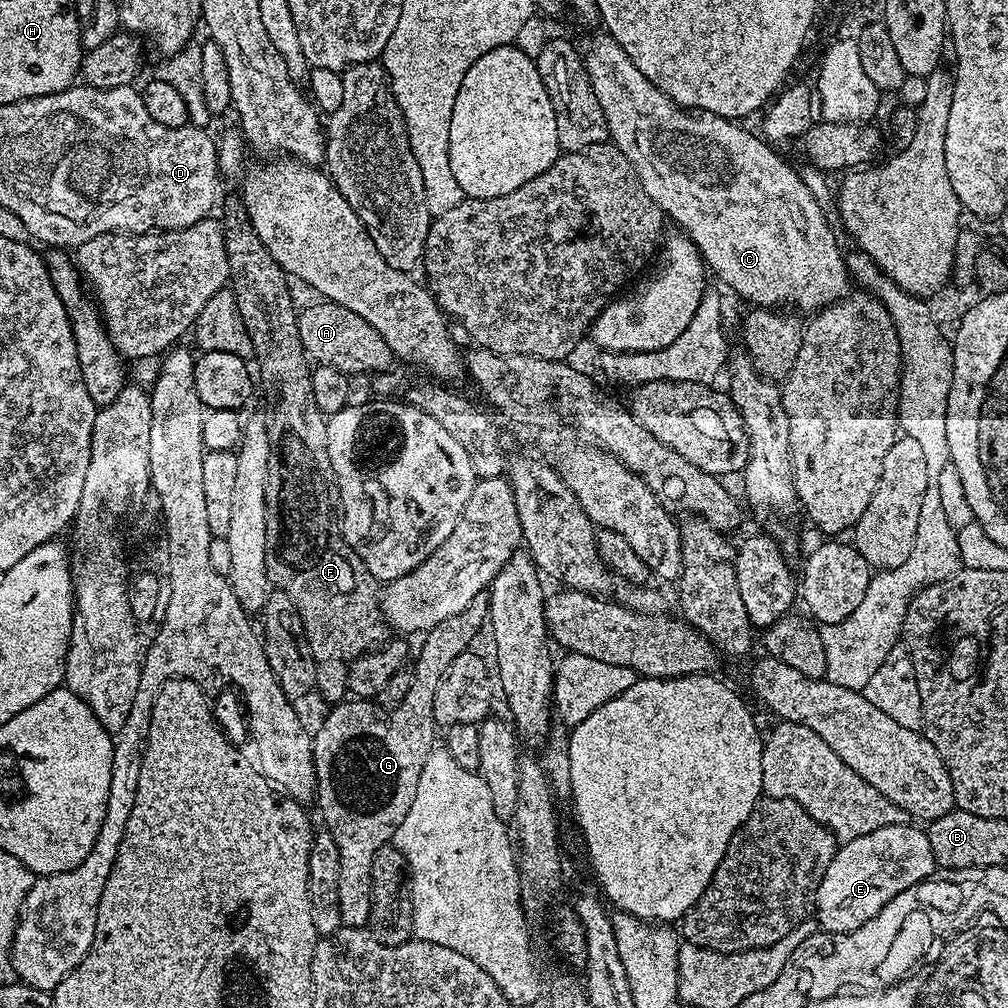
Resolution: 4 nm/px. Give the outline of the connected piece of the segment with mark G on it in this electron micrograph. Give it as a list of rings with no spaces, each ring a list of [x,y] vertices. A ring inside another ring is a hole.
[[[487,591],[474,594],[470,606],[423,637],[420,657],[412,668],[413,685],[406,698],[379,716],[377,705],[368,698],[348,698],[331,705],[328,717],[312,736],[316,767],[314,804],[320,807],[323,827],[334,834],[338,846],[338,910],[345,928],[363,928],[370,918],[372,905],[372,867],[380,848],[395,837],[402,818],[410,811],[418,778],[426,766],[428,753],[438,740],[434,718],[434,694],[438,682],[450,670],[450,662],[468,651],[470,640],[488,619]]]

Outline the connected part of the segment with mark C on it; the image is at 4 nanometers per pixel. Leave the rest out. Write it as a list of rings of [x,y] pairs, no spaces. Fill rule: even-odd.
[[[600,30],[597,36],[589,38],[588,52],[586,50],[583,53],[583,59],[590,82],[593,84],[594,93],[598,96],[602,111],[606,116],[611,143],[615,144],[618,150],[622,150],[622,154],[626,154],[626,158],[634,166],[646,194],[650,194],[650,198],[654,198],[657,206],[664,211],[665,217],[671,223],[672,220],[676,223],[677,229],[687,233],[700,252],[705,265],[710,269],[711,275],[713,272],[721,280],[719,283],[725,289],[727,289],[726,287],[733,288],[742,299],[749,300],[749,305],[775,309],[779,305],[779,300],[792,300],[795,296],[808,296],[811,294],[812,288],[831,282],[832,271],[836,267],[838,269],[841,267],[842,249],[840,250],[836,245],[836,236],[832,233],[831,226],[828,225],[828,216],[824,213],[823,206],[816,201],[815,194],[804,185],[803,178],[784,161],[787,159],[777,152],[763,135],[755,136],[754,133],[747,132],[743,128],[743,123],[727,120],[725,116],[715,116],[709,112],[683,108],[681,104],[674,103],[658,85],[650,82],[650,78],[646,78],[646,74],[642,74],[642,70],[638,70],[638,66],[634,66],[634,62],[630,62],[626,50],[622,50],[622,46],[618,42],[614,42],[614,38],[609,36],[607,31]]]

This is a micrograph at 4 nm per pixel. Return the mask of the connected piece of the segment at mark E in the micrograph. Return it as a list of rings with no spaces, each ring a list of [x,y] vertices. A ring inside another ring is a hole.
[[[911,823],[882,826],[874,834],[843,841],[837,847],[830,866],[816,891],[814,916],[819,927],[826,932],[853,932],[858,930],[886,902],[902,890],[915,888],[937,871],[938,865],[930,850],[928,833],[923,827],[912,828]]]

